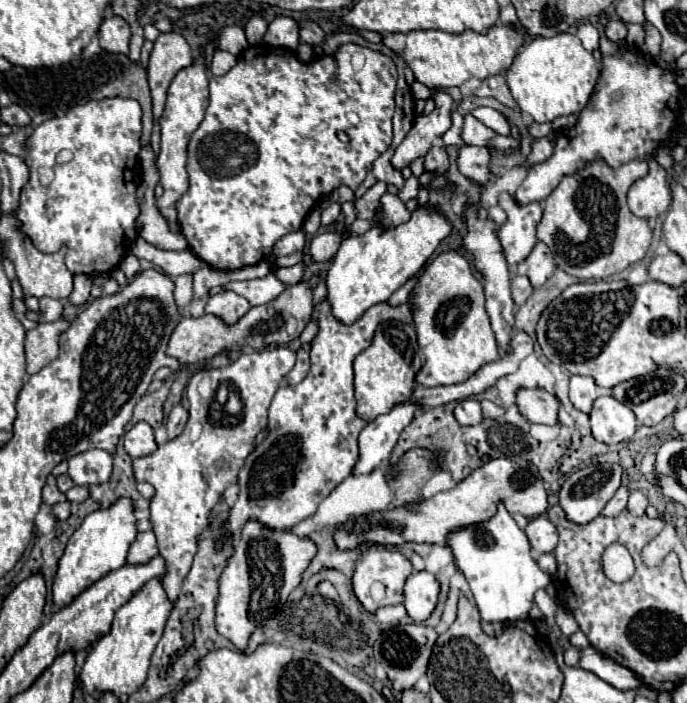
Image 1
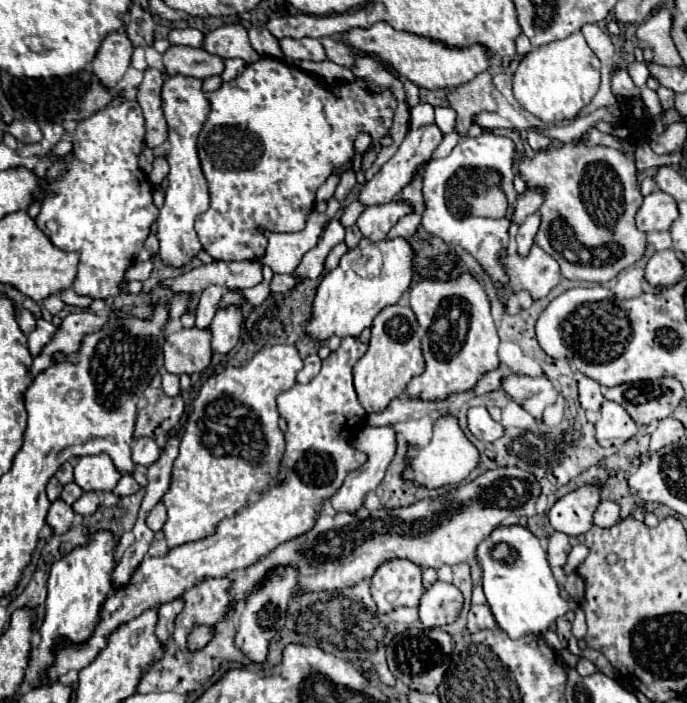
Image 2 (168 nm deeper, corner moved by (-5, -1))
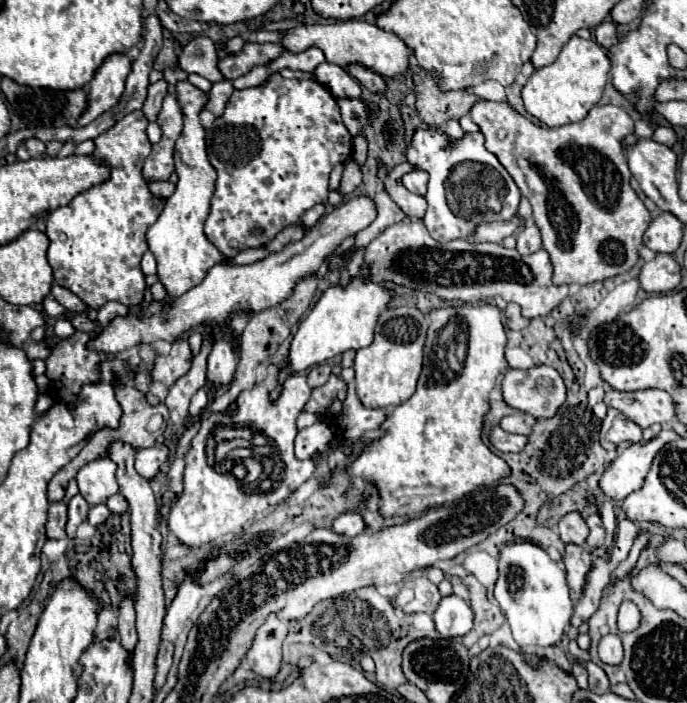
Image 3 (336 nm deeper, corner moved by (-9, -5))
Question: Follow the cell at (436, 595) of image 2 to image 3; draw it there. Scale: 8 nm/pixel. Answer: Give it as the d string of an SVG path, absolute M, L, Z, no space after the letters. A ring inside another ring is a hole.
M451 594L441 598L437 610L433 612L433 620L441 638L457 638L471 630L473 610L463 598Z

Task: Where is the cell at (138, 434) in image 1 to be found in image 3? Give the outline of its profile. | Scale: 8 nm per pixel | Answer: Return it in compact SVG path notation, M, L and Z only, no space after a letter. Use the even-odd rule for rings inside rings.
M157 442L157 444L151 446L151 448L139 450L139 452L137 452L137 458L135 458L135 468L137 468L137 472L139 472L143 478L151 480L151 478L159 472L161 464L167 460L167 454L169 454L169 450L167 450L167 446L165 446L163 442Z

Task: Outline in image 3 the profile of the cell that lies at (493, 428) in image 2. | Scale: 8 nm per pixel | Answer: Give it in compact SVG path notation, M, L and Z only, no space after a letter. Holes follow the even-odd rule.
M499 426L489 430L489 440L491 444L499 450L499 452L519 452L525 446L527 436L519 436L519 434L509 434L505 430L501 430Z

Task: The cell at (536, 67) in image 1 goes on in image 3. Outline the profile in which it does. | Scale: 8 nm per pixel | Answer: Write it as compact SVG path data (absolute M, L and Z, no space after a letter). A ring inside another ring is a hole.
M571 36L571 40L563 46L557 60L549 66L535 70L523 86L525 110L549 128L579 122L601 100L603 88L609 78L609 70L611 60L593 38L583 40L579 36Z

